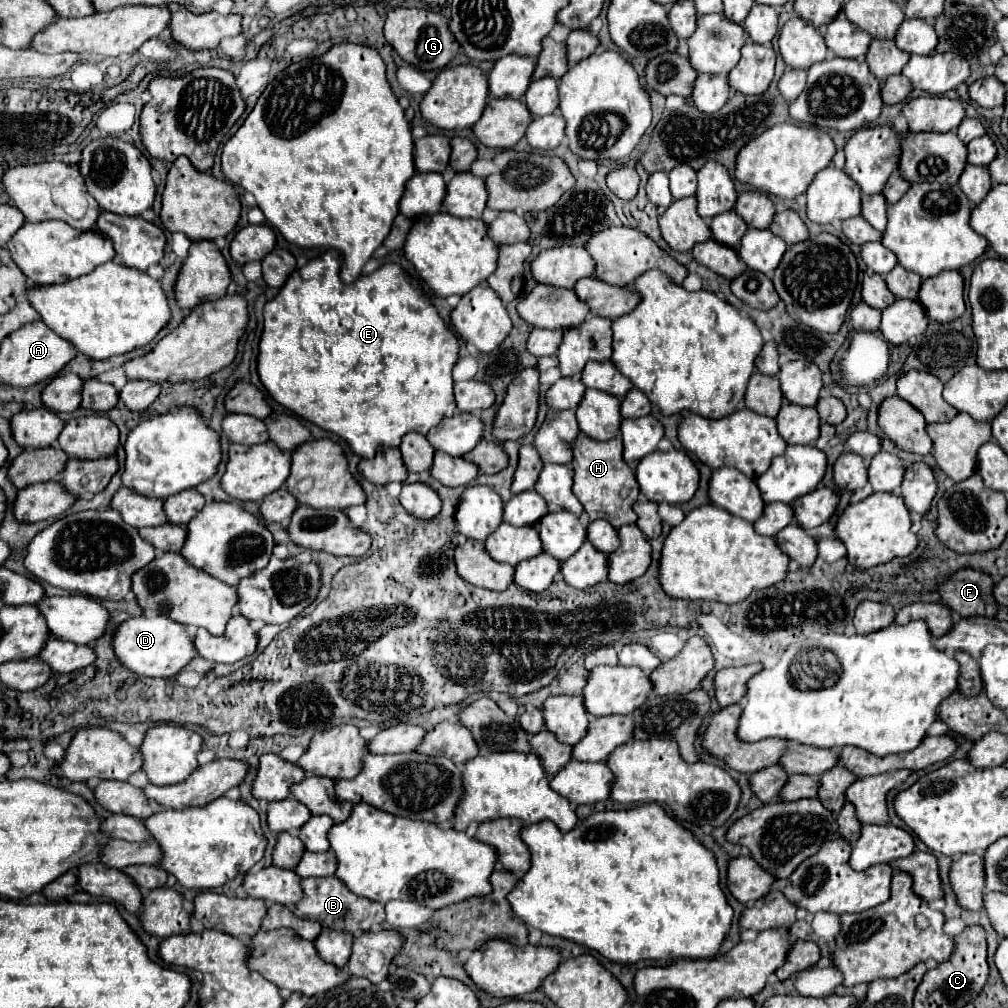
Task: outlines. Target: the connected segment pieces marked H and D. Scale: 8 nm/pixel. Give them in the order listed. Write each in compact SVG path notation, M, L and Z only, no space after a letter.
M580 434L578 440L574 442L574 460L572 460L572 468L576 476L574 494L582 502L590 522L604 518L614 528L620 528L624 524L634 524L638 518L632 510L632 504L638 500L640 490L638 490L634 470L630 470L630 466L624 462L622 452L624 452L624 446L620 438L598 442L586 434Z
M138 616L120 624L112 640L118 660L132 672L150 678L172 678L196 656L194 638L186 626L170 620L168 616Z

